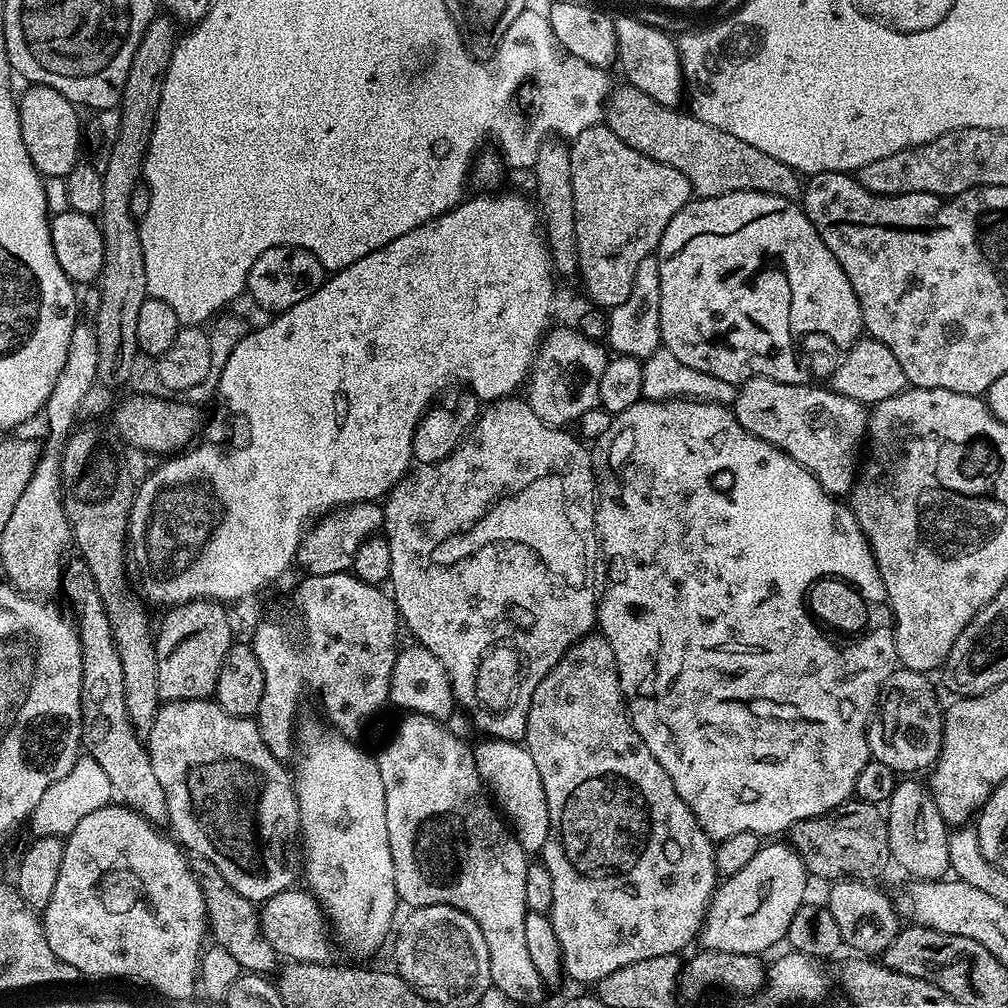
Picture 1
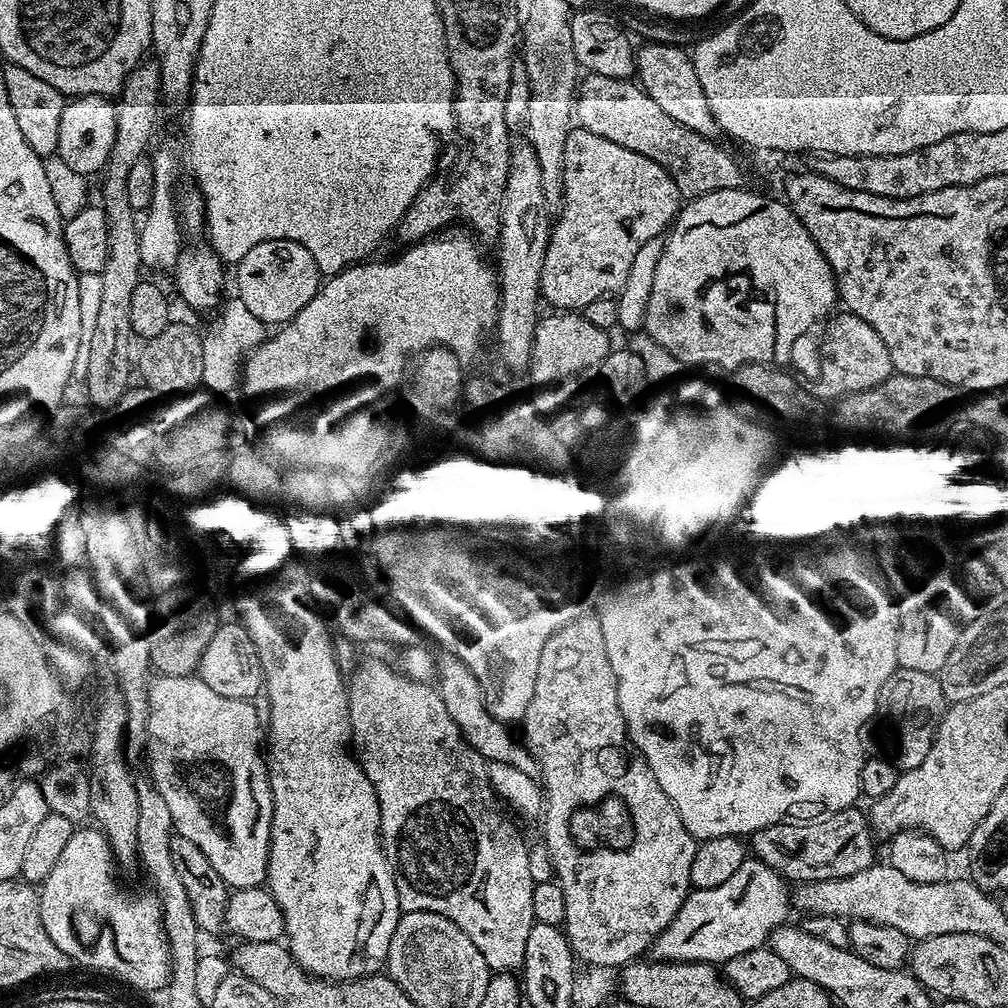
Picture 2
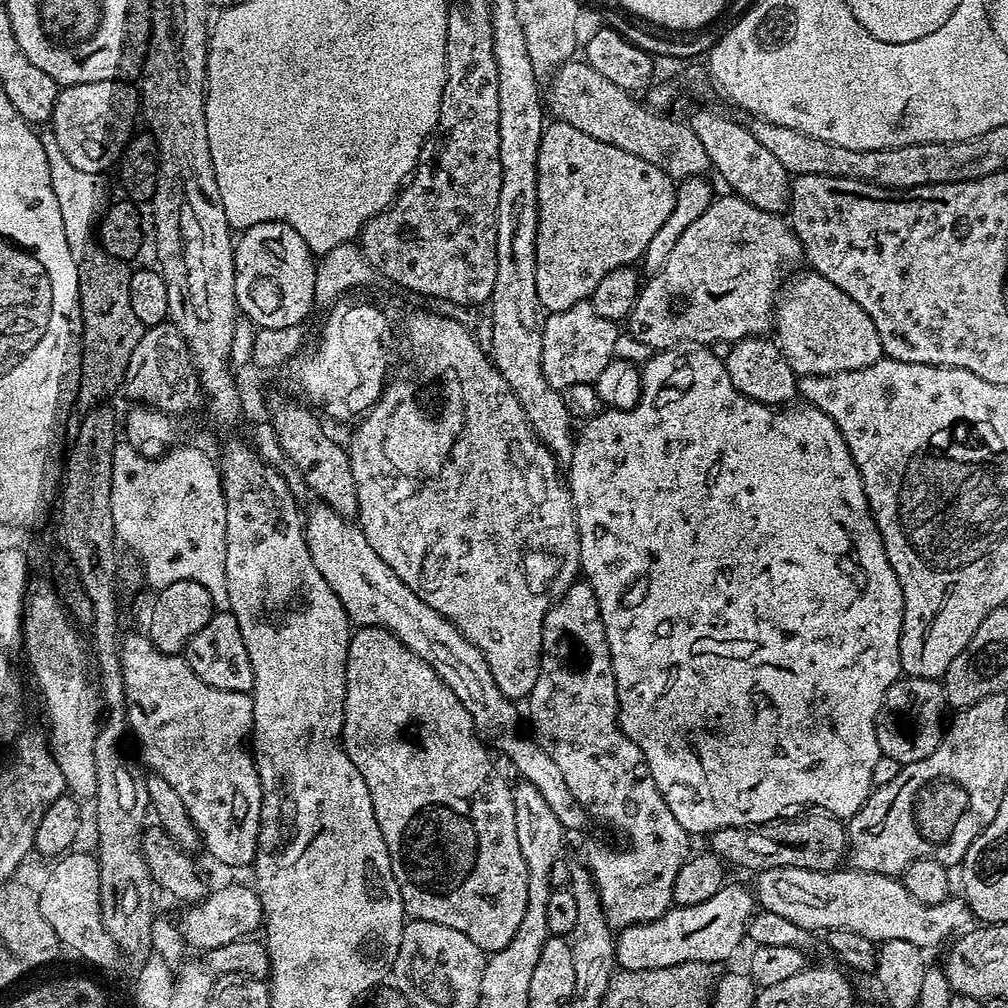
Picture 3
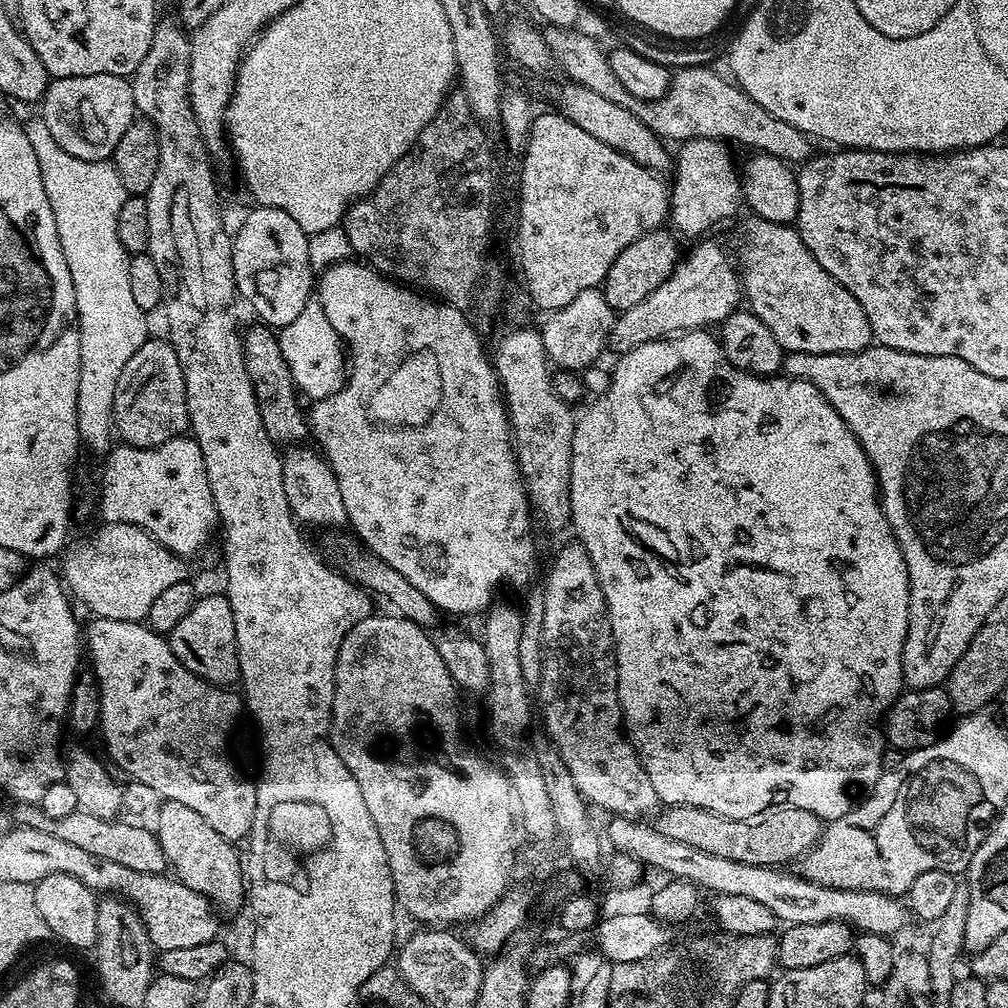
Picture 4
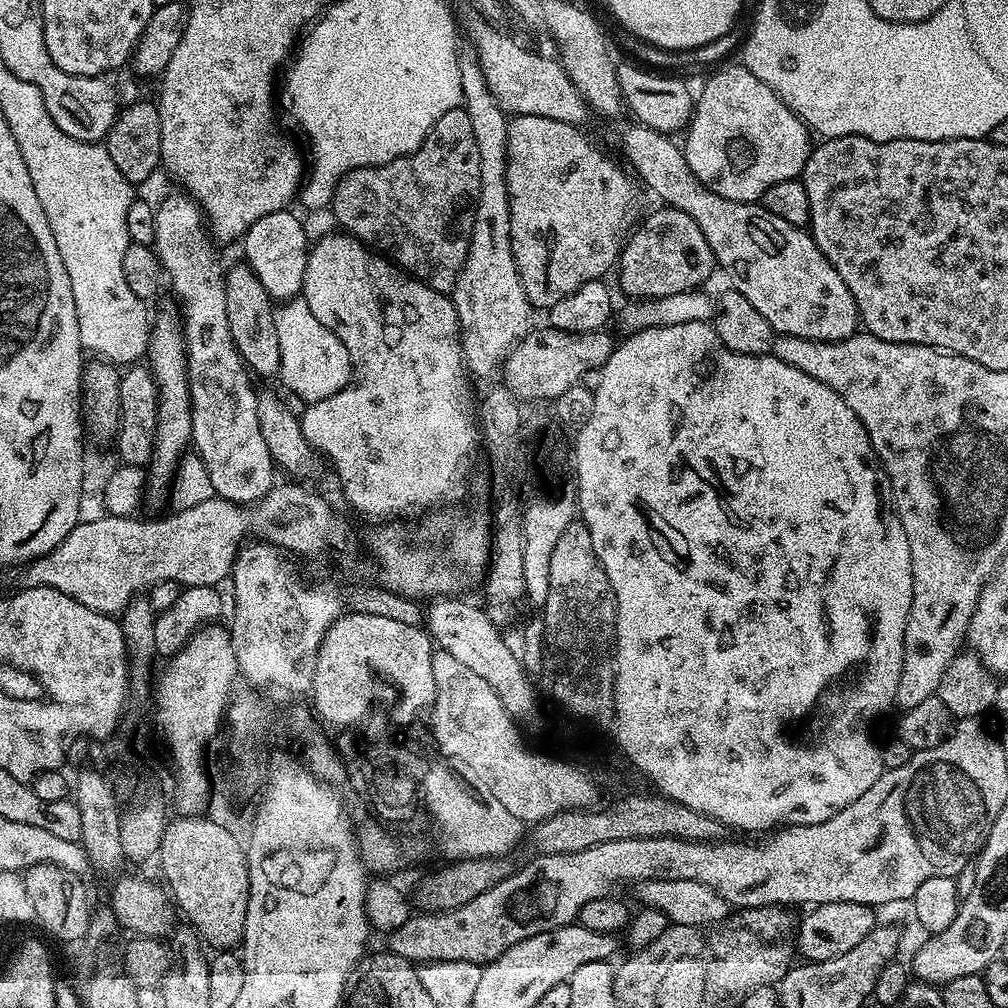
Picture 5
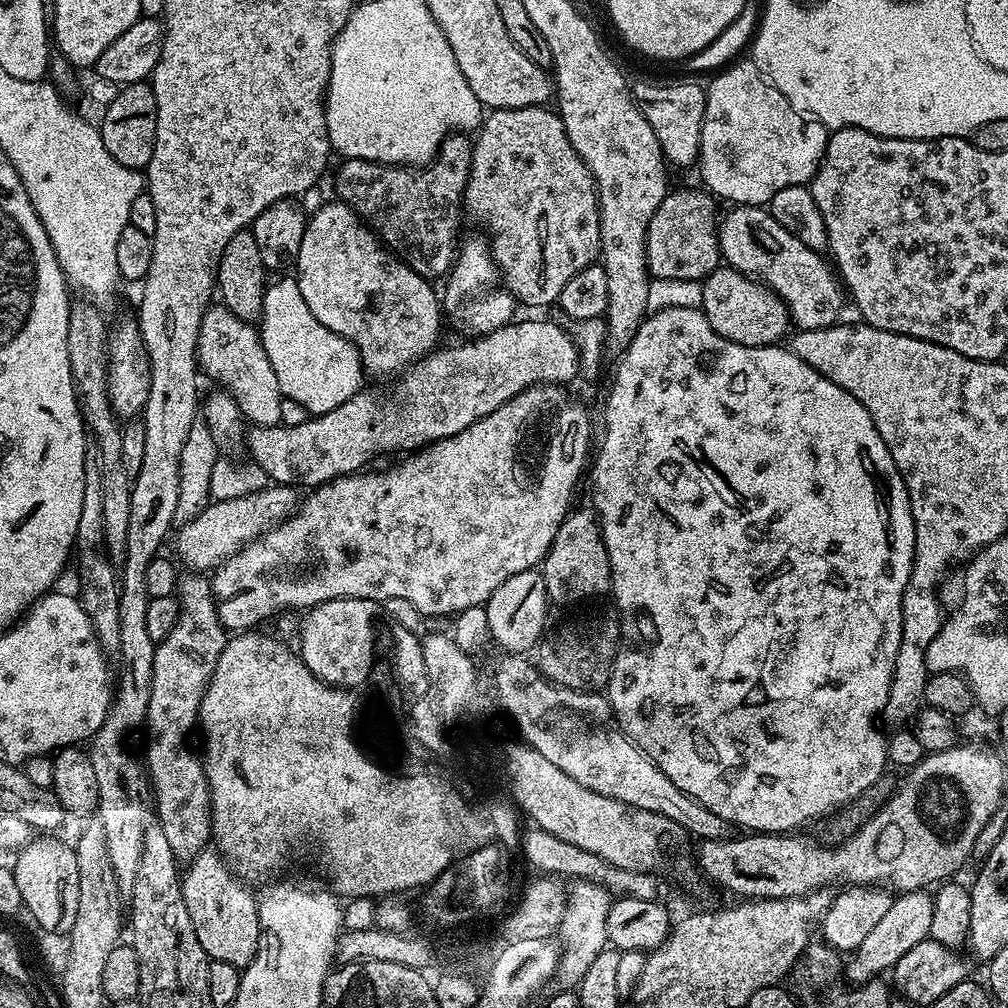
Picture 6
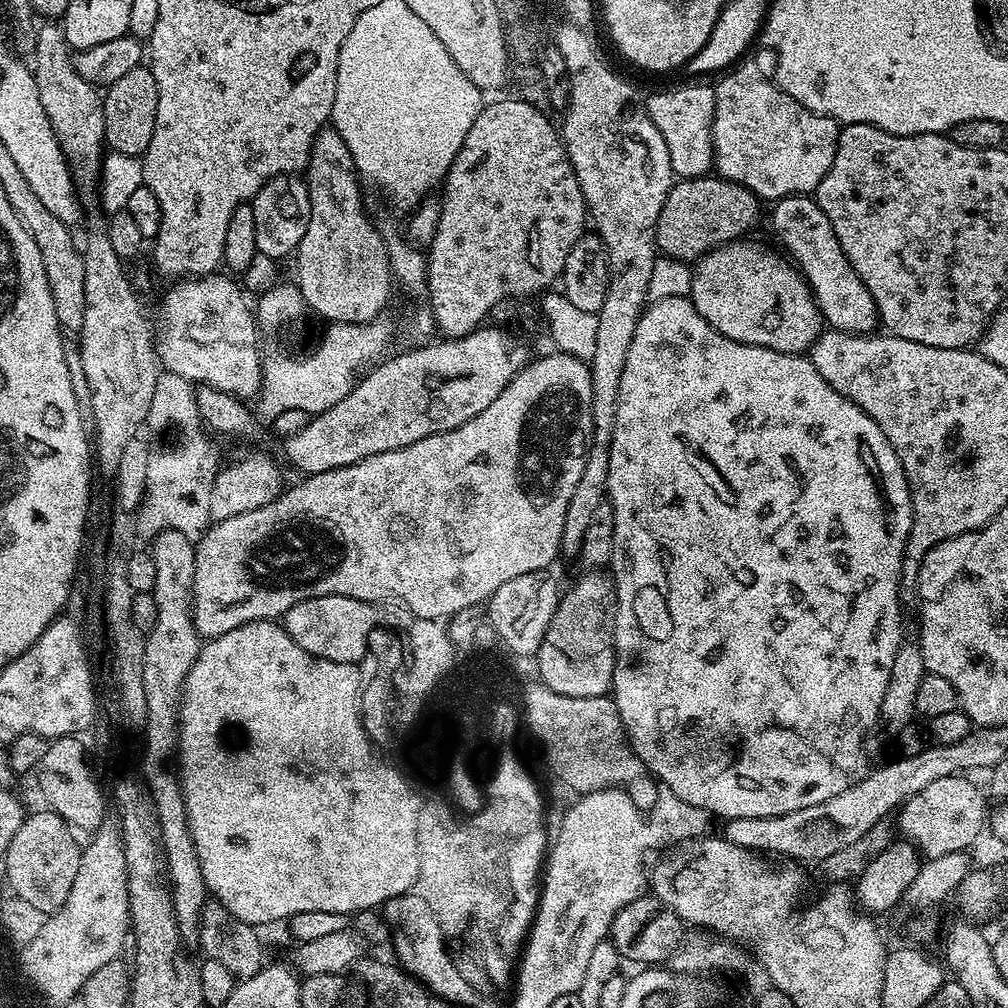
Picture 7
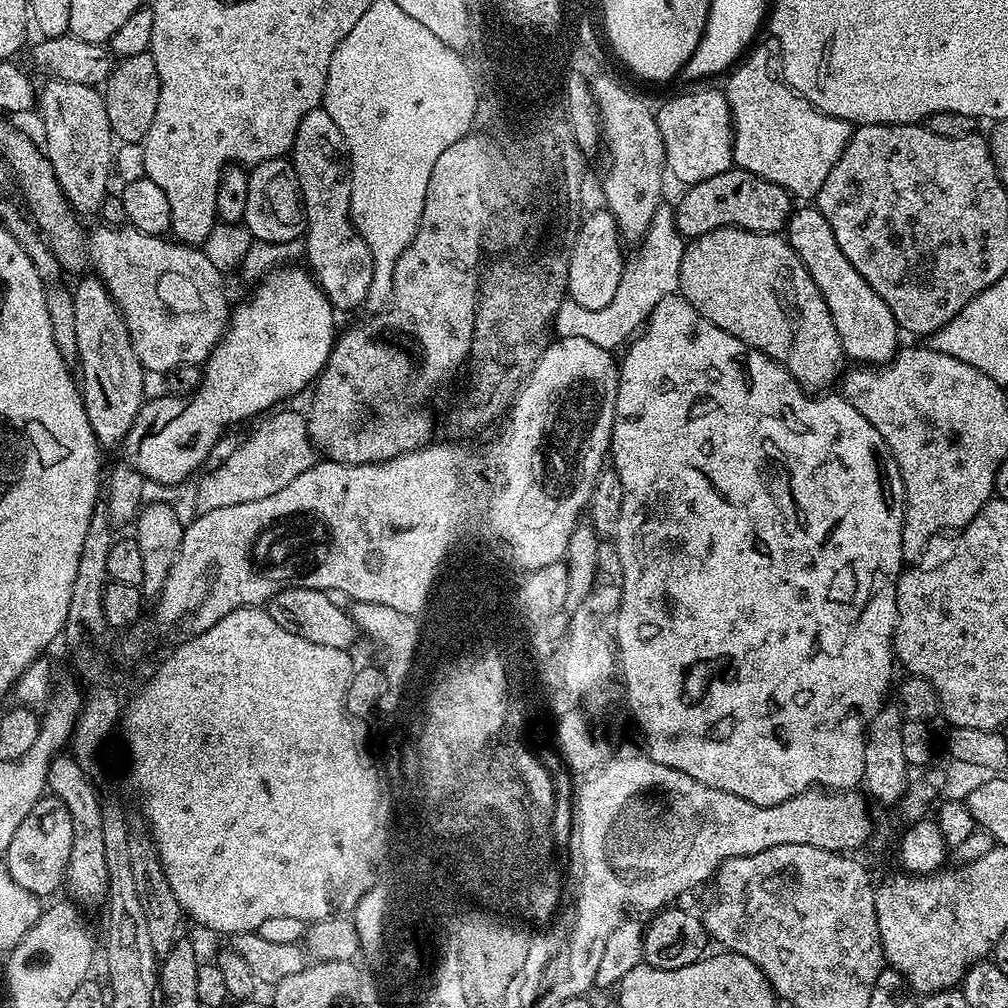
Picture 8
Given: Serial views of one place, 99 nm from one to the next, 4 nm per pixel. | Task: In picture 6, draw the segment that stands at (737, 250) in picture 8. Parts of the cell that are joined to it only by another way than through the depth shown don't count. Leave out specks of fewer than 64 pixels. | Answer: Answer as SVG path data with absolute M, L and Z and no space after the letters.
M721 266L703 280L700 308L713 330L722 338L742 346L761 348L767 344L779 345L789 335L790 317L788 308L779 296L768 287L738 270Z

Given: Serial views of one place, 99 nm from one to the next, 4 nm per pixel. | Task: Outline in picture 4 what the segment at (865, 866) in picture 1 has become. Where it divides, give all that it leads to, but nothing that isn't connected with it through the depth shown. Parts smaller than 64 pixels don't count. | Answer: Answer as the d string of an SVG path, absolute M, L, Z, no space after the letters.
M677 804L659 810L654 827L658 834L670 838L670 842L682 842L685 846L694 846L694 850L703 850L705 854L730 858L730 862L742 862L755 868L788 866L791 860L792 863L799 861L820 841L822 831L822 822L813 812L791 806L777 807L771 814L755 820L731 820L701 808Z

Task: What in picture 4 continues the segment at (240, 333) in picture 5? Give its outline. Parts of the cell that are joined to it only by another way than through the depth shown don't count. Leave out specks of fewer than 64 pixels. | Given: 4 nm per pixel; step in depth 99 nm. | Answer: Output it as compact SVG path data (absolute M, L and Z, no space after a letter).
M256 322L248 333L246 331L243 333L242 343L246 374L250 374L254 398L258 402L258 414L262 414L262 426L266 434L277 446L296 446L307 441L310 436L308 417L305 409L303 407L300 409L296 405L298 389L292 380L290 366L283 357L277 333L269 325Z

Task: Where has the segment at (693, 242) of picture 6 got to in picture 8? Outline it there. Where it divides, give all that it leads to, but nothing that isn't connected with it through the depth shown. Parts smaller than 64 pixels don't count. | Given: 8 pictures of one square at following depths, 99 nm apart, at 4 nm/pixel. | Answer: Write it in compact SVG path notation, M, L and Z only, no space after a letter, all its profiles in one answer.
M735 166L727 168L706 182L698 182L687 189L680 204L675 205L677 230L685 238L695 238L719 228L745 228L751 232L783 233L794 211L794 198L774 182L758 178Z

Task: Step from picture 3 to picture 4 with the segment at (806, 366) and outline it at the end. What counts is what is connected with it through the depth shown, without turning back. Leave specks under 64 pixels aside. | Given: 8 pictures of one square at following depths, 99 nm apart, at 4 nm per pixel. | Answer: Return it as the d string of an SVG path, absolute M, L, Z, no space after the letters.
M745 215L744 245L737 250L735 259L738 261L738 275L743 295L750 311L762 322L766 322L770 334L783 348L785 353L801 352L802 354L850 354L861 352L873 343L870 322L858 306L858 298L846 290L831 276L822 270L818 258L806 250L806 242L802 242L800 233L795 227L787 224L775 224L763 220L761 216Z

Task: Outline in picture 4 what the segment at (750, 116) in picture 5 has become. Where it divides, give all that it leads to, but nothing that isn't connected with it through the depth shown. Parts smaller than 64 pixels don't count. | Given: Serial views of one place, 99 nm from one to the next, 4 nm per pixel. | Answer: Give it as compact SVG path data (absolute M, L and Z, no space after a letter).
M685 140L679 148L680 153L674 156L676 181L670 184L670 220L676 223L677 233L700 238L711 233L708 231L719 220L730 219L742 208L740 172L723 140Z

